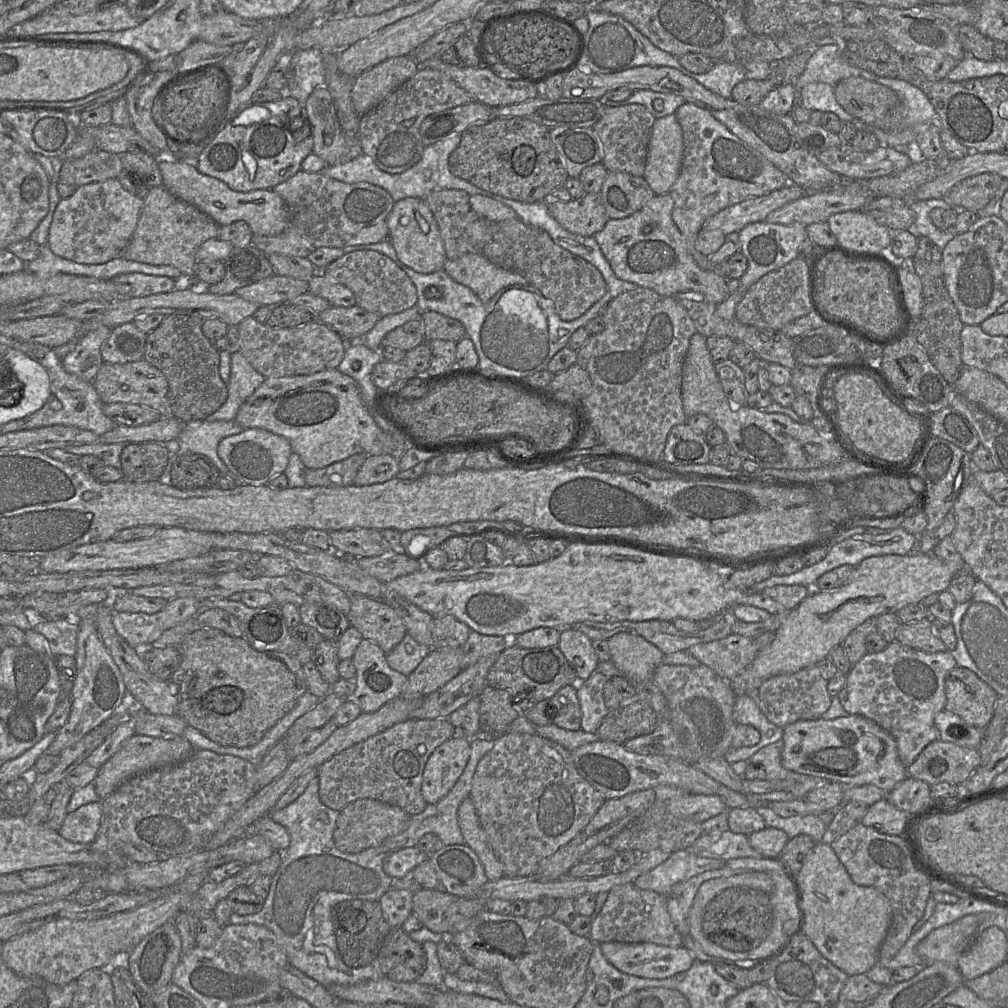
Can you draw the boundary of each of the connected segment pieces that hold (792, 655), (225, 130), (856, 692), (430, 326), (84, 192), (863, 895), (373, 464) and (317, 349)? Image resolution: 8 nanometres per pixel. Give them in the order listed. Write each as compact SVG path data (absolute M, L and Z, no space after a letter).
M914 550L907 555L865 558L844 585L829 591L812 590L808 597L790 610L775 631L774 640L759 650L743 674L730 684L737 696L748 695L749 691L772 676L816 665L828 657L832 649L842 645L846 637L867 619L897 613L909 604L947 590L953 578L952 569L933 553L924 554Z
M286 91L284 92L284 96L275 102L256 103L256 102L250 101L249 103L240 107L232 115L232 118L230 118L230 120L226 121L217 130L217 132L211 134L211 137L209 137L209 140L205 140L204 142L202 142L202 143L206 143L206 146L203 149L203 151L201 152L201 154L194 161L196 168L202 174L216 178L216 179L224 182L230 189L237 191L237 192L250 192L253 190L260 190L260 189L264 189L264 190L272 189L276 185L284 182L285 180L287 180L290 177L292 177L293 175L295 175L301 169L301 164L302 164L303 160L309 154L312 153L313 138L311 135L311 130L310 130L310 136L308 136L308 151L307 152L304 152L304 136L302 136L301 138L300 137L296 138L295 136L292 135L292 133L289 130L290 121L294 117L298 116L301 113L302 109L304 110L304 107L302 107L295 98L289 96L286 93Z
M893 641L888 643L883 651L867 653L852 666L838 696L848 714L860 715L873 720L894 738L899 759L907 768L928 744L938 740L938 730L935 727L934 719L937 713L944 710L945 707L946 675L956 666L957 663L951 651L927 653Z
M434 311L423 312L422 318L425 325L425 340L428 343L434 340L448 340L457 343L466 336L464 325L456 319Z
M116 178L79 186L70 197L58 203L47 245L55 255L80 264L104 264L122 257L142 207L143 199L125 190Z
M823 842L808 852L795 881L804 911L800 932L848 976L866 974L878 963L880 947L892 920L889 900L873 887L855 884L832 847Z
M392 455L369 456L354 478L353 485L366 486L386 482L400 472L399 458Z
M252 316L238 325L240 351L251 366L264 377L310 375L337 368L345 355L345 340L318 320L291 328L271 328Z

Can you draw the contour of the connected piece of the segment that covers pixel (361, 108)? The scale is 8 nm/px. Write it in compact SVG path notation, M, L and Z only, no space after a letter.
M411 55L387 59L364 71L354 79L352 102L362 116L391 92L413 77L420 66Z

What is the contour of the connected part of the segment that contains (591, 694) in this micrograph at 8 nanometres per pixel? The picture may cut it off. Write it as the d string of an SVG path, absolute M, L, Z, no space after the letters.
M595 671L587 680L576 685L582 718L581 730L596 733L603 719L610 712L604 703L603 689L608 677Z

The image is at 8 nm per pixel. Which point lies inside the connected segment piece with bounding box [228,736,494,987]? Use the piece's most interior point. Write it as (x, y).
(314, 876)

